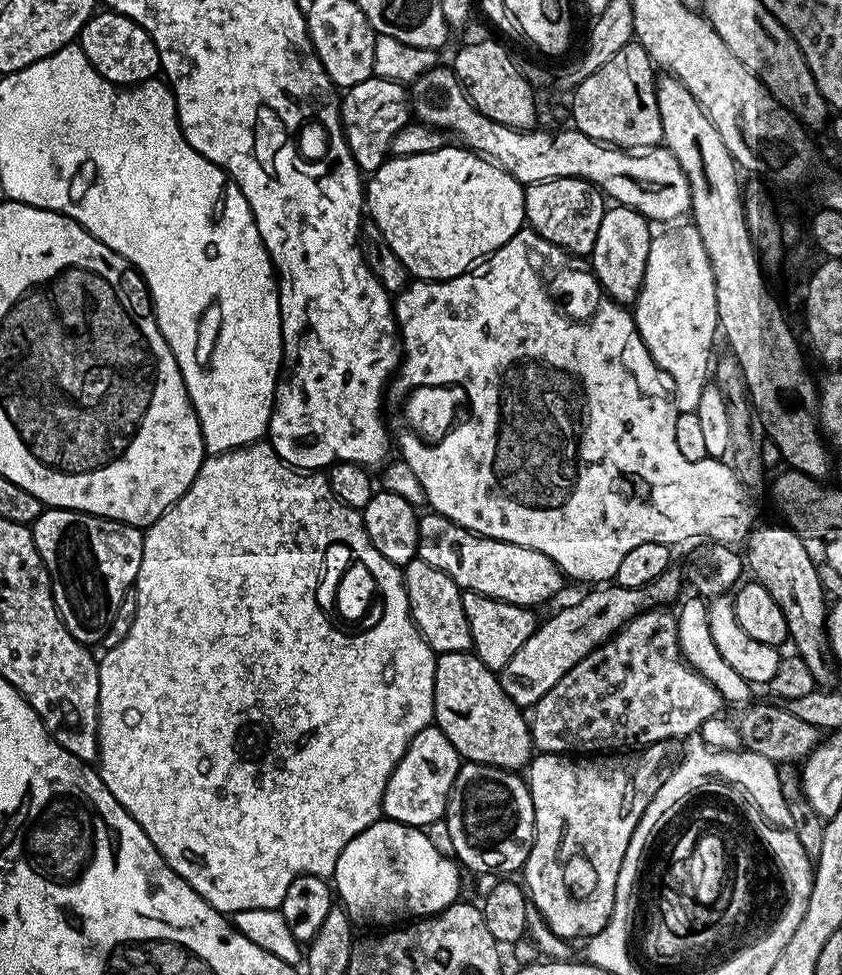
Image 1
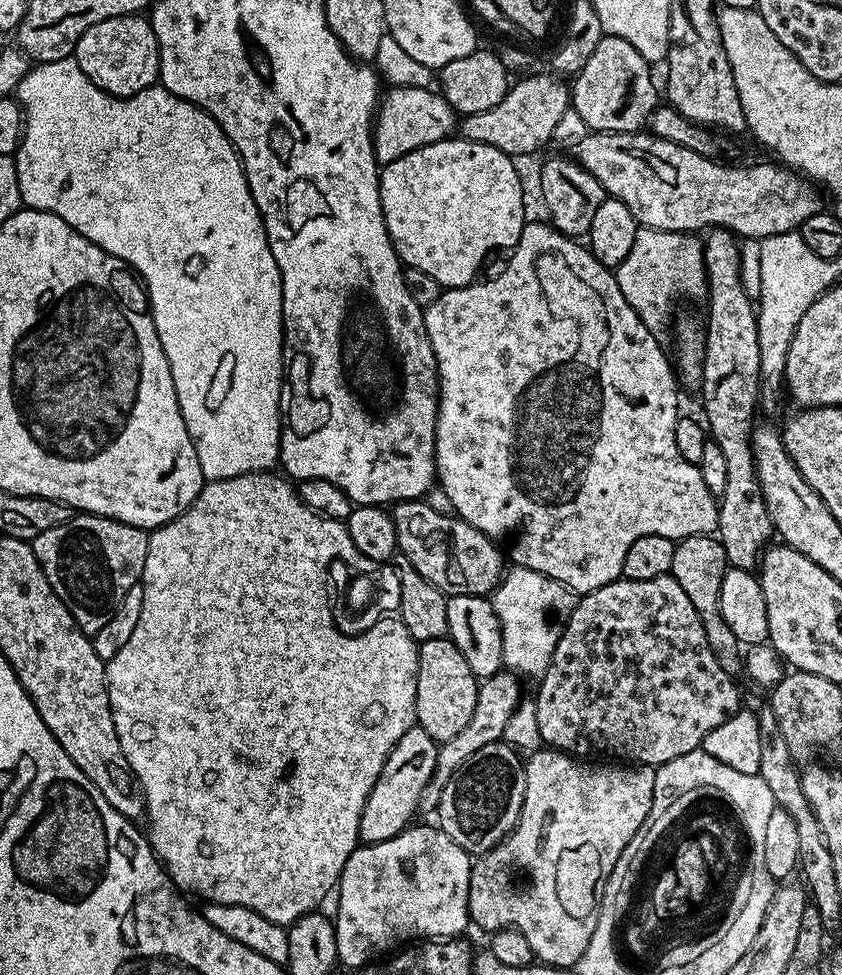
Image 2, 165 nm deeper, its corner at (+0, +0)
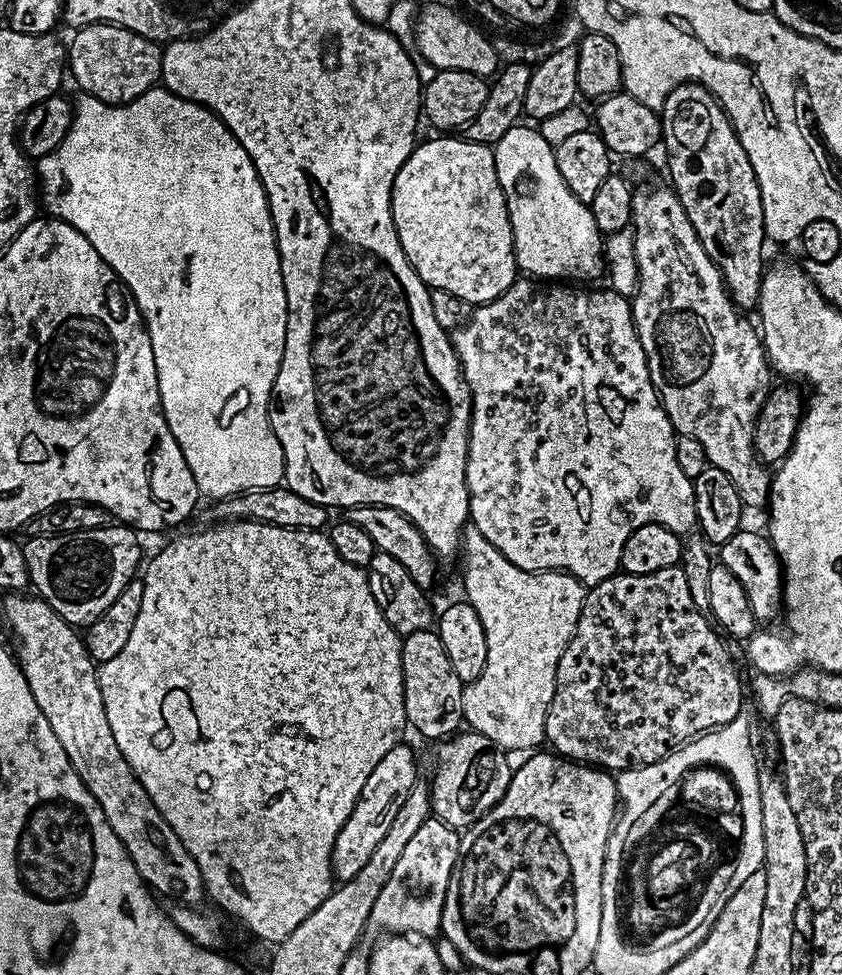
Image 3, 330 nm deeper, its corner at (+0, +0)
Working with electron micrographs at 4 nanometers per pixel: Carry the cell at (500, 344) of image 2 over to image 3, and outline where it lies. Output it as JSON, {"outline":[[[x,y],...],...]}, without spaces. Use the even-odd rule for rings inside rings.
{"outline":[[[518,278],[498,298],[473,307],[468,321],[451,333],[452,349],[460,360],[468,389],[472,395],[472,421],[468,435],[466,486],[470,522],[482,530],[482,538],[490,542],[514,566],[527,572],[566,572],[585,586],[601,584],[621,571],[620,559],[626,538],[638,526],[657,524],[677,534],[687,534],[697,527],[692,481],[682,474],[675,456],[676,437],[660,395],[652,385],[646,354],[632,321],[629,297],[611,290],[587,292],[584,286],[569,286],[564,282],[545,282],[539,278]]]}

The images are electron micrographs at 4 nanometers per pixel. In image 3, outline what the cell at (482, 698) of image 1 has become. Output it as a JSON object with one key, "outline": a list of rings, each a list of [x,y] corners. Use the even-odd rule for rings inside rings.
{"outline":[[[418,630],[418,634],[403,637],[402,686],[406,721],[411,727],[413,724],[426,739],[443,741],[461,727],[459,724],[464,720],[466,686],[458,674],[454,674],[450,658],[446,658],[446,646],[442,646],[439,631]]]}

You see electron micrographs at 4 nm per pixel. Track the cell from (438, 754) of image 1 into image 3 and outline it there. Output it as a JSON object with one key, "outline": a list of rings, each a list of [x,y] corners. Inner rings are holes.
{"outline":[[[401,742],[386,750],[386,755],[374,766],[370,778],[366,778],[366,786],[362,786],[362,794],[354,802],[354,810],[350,810],[350,818],[338,830],[338,838],[334,838],[332,847],[332,875],[343,882],[354,878],[366,862],[370,862],[370,854],[378,847],[378,842],[386,838],[386,830],[390,830],[390,822],[402,807],[406,794],[418,783],[416,776],[416,756],[407,742]]]}

